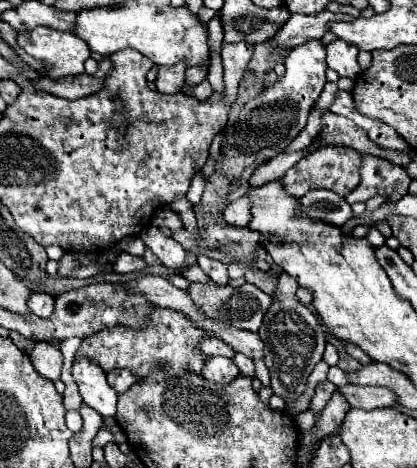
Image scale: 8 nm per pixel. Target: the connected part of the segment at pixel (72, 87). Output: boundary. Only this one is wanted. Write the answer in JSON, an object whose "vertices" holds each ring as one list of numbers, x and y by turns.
{"vertices":[[104,58,98,64,98,72,96,74,80,74,80,76,72,76,72,78,38,78,38,80,30,80,30,84,40,90,40,92,48,92,66,100,76,100,76,98,84,98,90,94,96,94,104,88,106,78,110,76,114,64,110,58]]}

